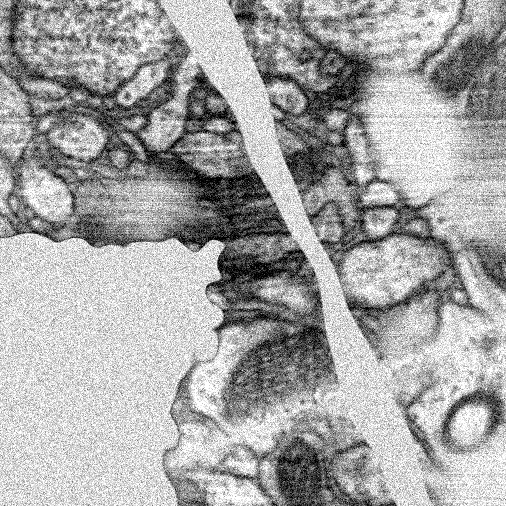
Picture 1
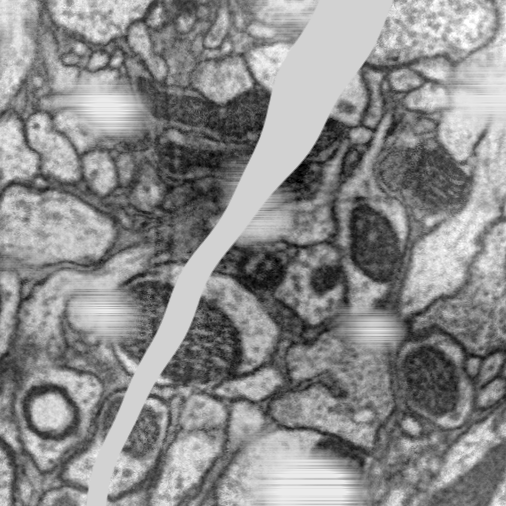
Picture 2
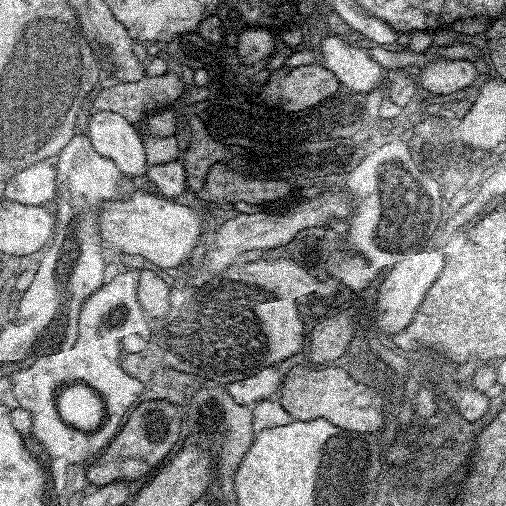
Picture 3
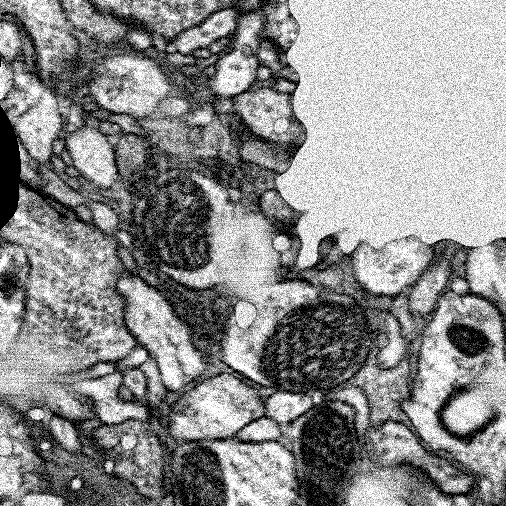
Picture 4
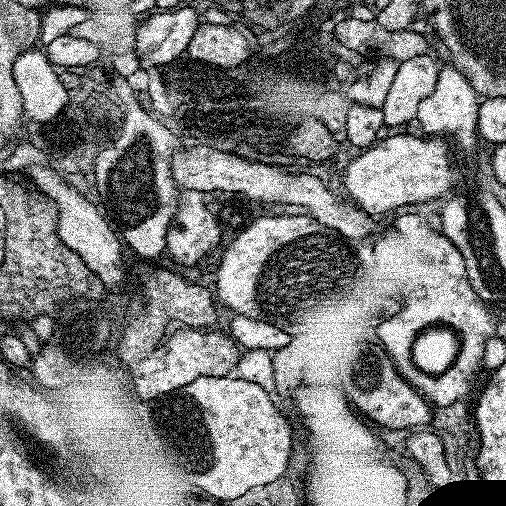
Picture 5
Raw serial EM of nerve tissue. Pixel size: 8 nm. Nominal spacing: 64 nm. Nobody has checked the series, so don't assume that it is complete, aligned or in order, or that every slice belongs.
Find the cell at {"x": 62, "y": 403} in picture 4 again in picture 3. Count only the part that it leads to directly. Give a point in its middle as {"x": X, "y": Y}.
{"x": 483, "y": 379}

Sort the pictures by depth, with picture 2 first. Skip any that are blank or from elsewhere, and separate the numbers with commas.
2, 5, 3, 1, 4

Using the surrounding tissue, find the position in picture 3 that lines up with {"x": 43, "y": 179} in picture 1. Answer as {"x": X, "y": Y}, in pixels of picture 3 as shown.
{"x": 487, "y": 113}

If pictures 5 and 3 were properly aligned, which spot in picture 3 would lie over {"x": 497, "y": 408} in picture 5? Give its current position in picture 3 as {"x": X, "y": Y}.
{"x": 28, "y": 476}

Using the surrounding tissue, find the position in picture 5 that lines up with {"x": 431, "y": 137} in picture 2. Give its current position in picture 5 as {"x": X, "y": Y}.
{"x": 68, "y": 90}

